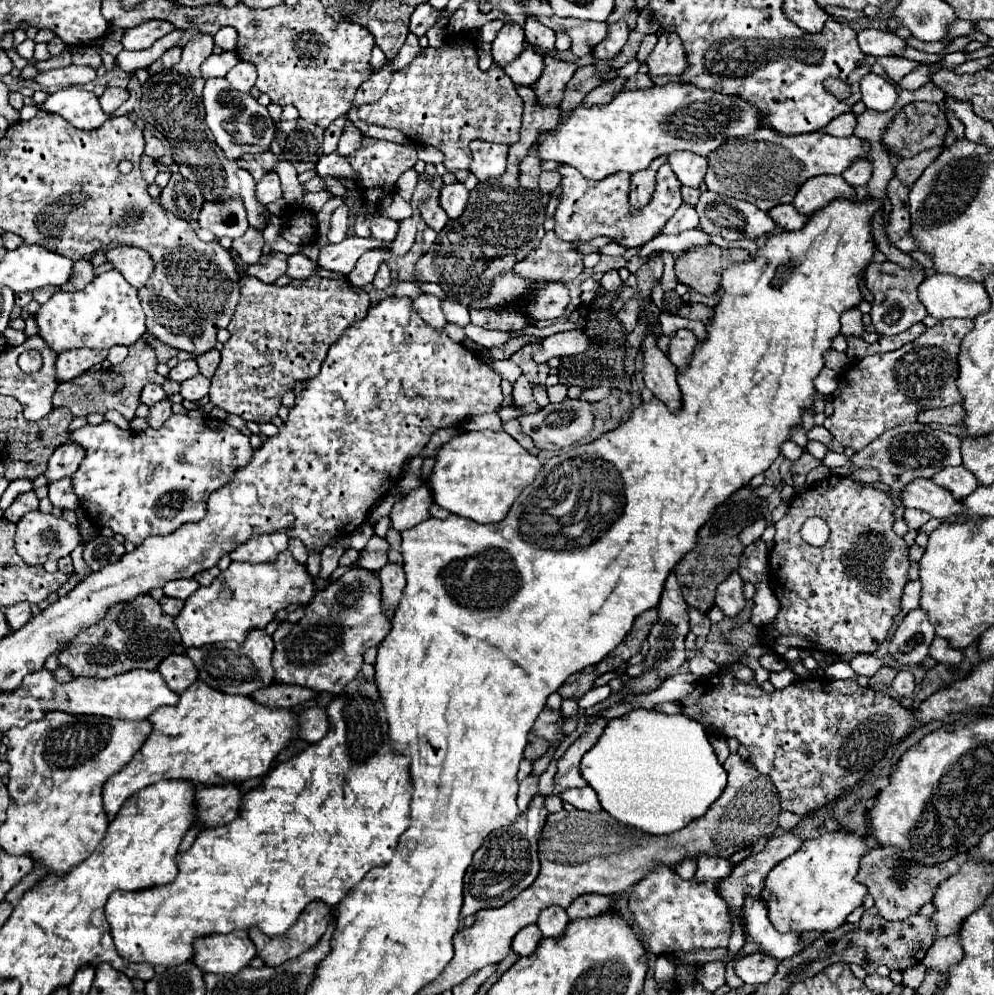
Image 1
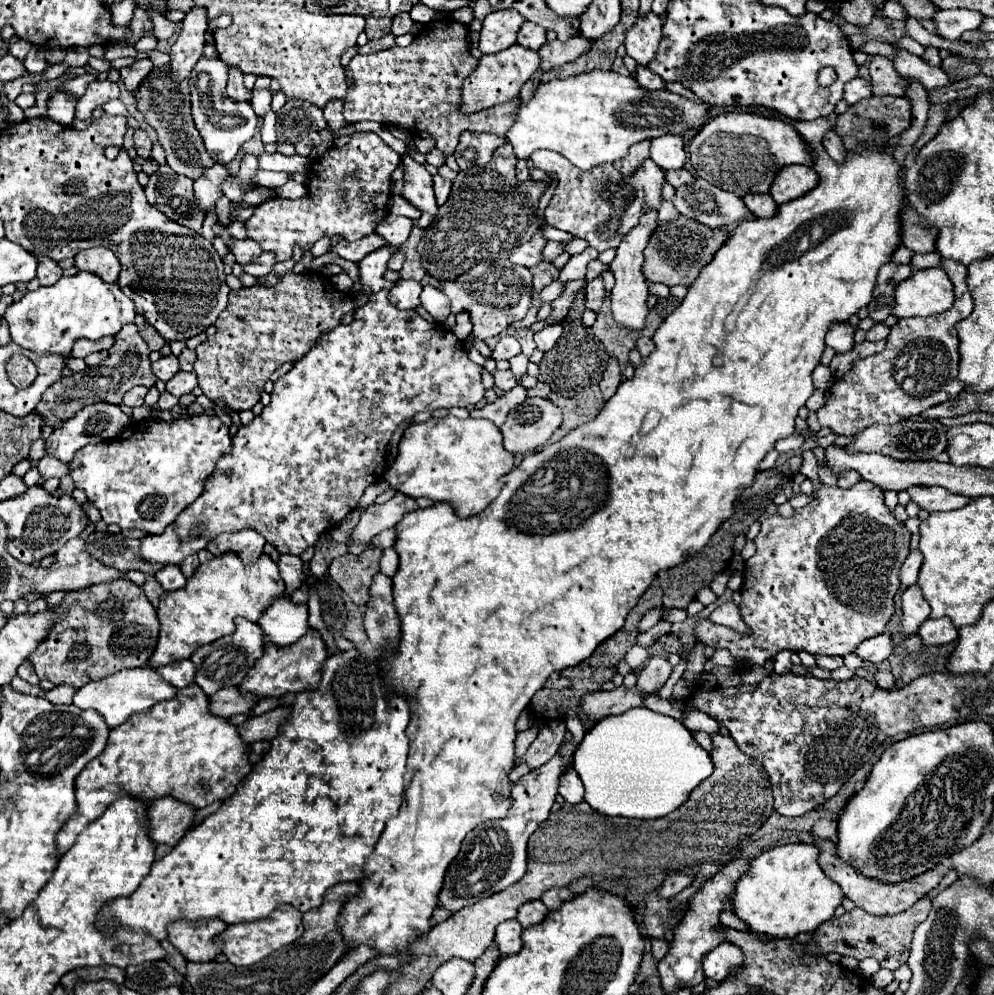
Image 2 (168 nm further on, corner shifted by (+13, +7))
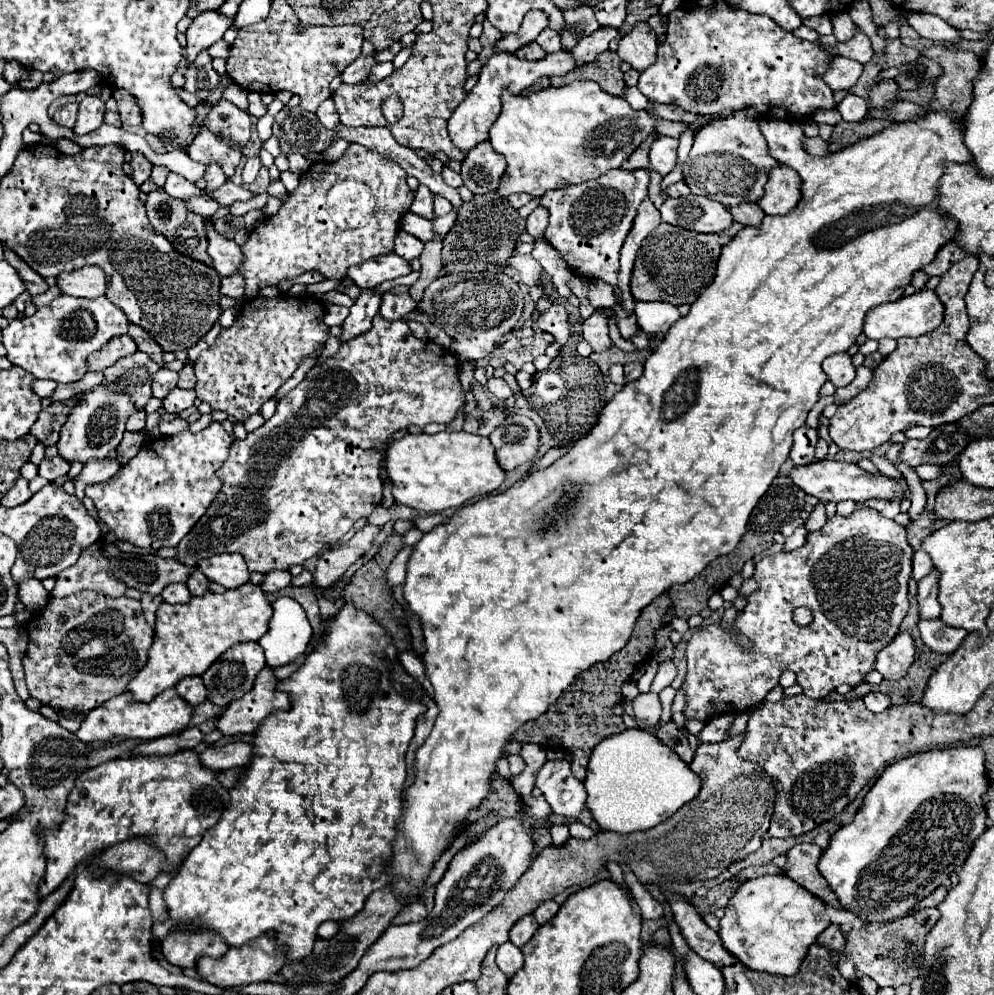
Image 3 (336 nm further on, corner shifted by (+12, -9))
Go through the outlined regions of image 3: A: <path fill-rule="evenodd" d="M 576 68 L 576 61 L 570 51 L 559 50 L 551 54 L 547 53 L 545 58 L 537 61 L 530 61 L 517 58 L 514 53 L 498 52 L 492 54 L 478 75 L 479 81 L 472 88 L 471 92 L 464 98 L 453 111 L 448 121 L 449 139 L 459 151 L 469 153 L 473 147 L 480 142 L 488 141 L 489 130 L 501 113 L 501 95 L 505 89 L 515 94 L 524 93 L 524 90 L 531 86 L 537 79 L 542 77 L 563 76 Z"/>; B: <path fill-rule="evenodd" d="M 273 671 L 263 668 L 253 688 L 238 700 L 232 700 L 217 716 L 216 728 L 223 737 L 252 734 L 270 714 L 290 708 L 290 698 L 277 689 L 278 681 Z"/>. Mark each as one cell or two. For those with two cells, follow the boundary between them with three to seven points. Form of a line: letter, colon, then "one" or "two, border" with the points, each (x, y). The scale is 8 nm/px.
A: one
B: one

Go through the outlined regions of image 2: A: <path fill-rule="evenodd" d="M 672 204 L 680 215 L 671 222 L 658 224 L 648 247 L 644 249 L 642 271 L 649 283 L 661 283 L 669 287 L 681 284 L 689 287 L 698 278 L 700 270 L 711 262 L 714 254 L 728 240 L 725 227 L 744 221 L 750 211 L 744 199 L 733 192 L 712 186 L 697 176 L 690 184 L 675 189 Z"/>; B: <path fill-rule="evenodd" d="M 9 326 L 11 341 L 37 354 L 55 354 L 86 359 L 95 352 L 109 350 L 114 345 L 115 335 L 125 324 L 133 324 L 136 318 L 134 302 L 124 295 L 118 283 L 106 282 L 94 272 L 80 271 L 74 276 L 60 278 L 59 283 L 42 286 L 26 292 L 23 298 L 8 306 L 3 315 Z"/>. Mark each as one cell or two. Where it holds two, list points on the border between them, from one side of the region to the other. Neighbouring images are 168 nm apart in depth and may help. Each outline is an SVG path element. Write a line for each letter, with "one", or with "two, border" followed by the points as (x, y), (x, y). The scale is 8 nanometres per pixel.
A: two, border (680, 215), (695, 219), (712, 228), (724, 229)
B: two, border (114, 336), (108, 335), (94, 340), (78, 338), (71, 346), (71, 356)

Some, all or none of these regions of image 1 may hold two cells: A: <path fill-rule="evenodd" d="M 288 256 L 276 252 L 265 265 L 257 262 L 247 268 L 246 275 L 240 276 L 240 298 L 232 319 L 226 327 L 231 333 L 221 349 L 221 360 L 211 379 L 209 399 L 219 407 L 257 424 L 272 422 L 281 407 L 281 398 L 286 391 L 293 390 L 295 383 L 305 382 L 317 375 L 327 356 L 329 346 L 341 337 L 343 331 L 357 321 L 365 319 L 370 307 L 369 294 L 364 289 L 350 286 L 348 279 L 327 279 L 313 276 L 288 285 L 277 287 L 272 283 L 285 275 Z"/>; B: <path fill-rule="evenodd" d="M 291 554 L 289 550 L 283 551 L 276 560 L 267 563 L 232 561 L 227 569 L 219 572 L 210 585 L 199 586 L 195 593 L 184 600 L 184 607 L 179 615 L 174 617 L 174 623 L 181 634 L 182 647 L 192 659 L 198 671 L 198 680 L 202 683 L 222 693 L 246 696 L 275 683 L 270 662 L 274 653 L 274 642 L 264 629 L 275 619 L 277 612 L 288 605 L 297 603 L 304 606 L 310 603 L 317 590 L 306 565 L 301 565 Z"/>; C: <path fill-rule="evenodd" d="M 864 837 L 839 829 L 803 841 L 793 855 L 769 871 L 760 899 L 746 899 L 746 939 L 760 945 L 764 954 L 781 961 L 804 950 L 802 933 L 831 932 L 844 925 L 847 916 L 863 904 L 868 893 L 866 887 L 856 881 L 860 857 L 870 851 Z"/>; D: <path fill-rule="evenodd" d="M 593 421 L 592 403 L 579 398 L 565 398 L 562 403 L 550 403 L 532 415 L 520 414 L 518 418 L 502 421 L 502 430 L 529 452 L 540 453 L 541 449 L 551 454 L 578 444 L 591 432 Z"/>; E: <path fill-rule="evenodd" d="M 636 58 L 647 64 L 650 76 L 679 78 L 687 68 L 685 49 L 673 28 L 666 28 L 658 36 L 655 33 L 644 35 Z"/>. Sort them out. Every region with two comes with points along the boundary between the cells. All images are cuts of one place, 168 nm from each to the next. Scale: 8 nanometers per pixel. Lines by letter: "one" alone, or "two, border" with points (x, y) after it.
A: two, border (246, 274), (259, 278), (271, 284)
B: two, border (263, 629), (253, 628), (240, 642), (221, 641), (198, 647), (190, 647), (185, 651)
C: two, border (760, 898), (765, 903), (769, 922), (777, 930), (780, 932), (792, 930), (800, 934)
D: two, border (518, 418), (517, 421), (521, 429), (531, 440), (536, 450)
E: two, border (658, 36), (654, 47), (648, 53), (644, 62)

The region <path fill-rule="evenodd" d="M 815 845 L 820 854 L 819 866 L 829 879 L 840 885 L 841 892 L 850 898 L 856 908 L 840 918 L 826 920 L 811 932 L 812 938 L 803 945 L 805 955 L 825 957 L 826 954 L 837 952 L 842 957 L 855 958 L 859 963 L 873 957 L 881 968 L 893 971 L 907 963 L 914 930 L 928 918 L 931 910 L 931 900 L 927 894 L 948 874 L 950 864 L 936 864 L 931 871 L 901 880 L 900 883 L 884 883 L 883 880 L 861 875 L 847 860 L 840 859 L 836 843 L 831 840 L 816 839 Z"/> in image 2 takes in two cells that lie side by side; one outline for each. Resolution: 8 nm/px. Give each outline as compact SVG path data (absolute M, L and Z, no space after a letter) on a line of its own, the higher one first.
M816 839L815 845L820 854L819 866L824 870L825 875L829 876L829 879L833 880L835 884L840 885L841 892L850 898L856 907L862 908L873 916L895 916L909 910L918 900L927 896L928 892L940 884L950 868L950 864L943 862L936 864L931 871L914 876L912 879L901 880L900 883L884 883L883 880L861 875L860 871L852 867L847 860L840 859L836 843L831 840Z
M927 896L918 900L909 910L895 916L873 916L856 907L840 918L833 917L820 924L816 931L811 932L812 938L803 945L803 950L807 956L823 957L837 952L842 957L855 958L859 963L873 957L881 968L895 971L900 965L907 963L914 930L928 918L930 910L931 900Z

